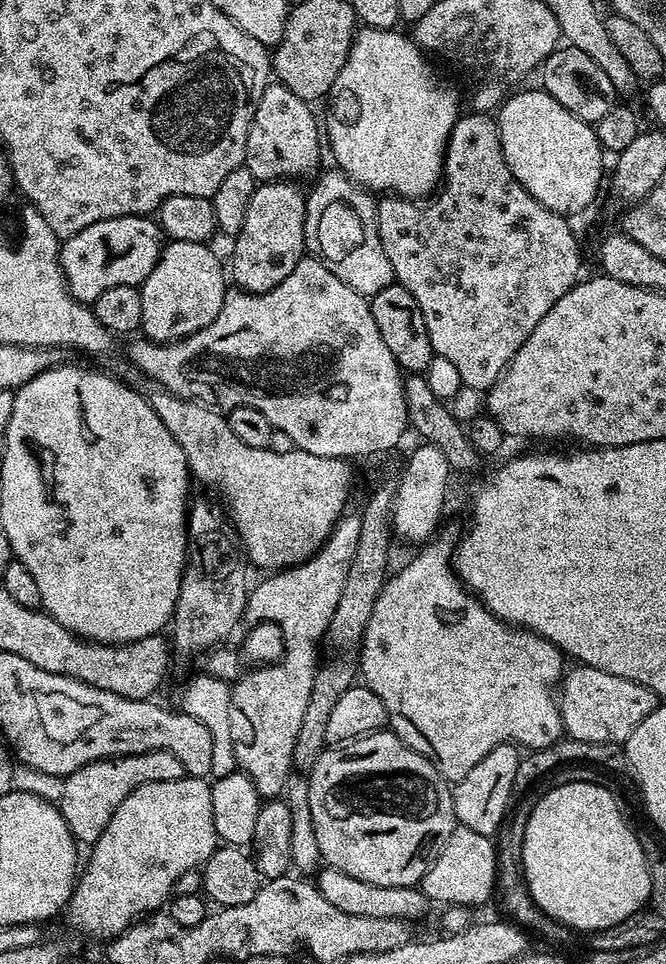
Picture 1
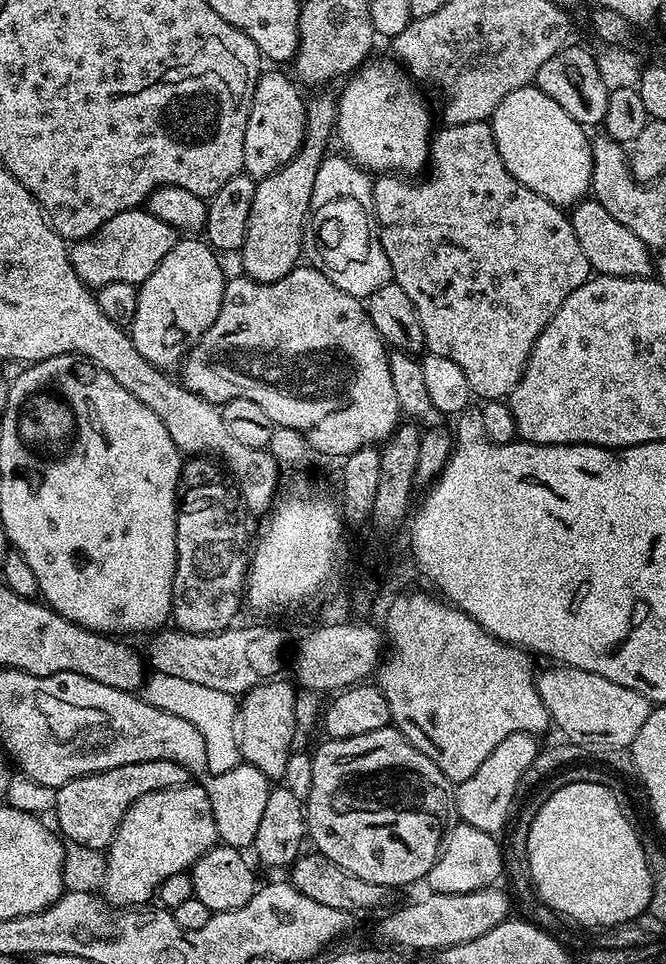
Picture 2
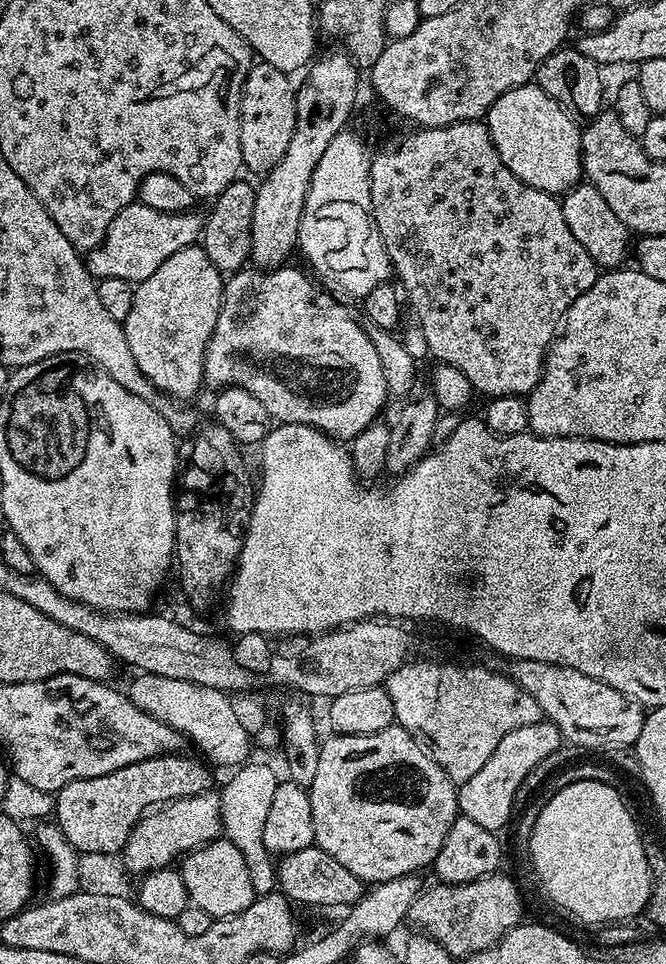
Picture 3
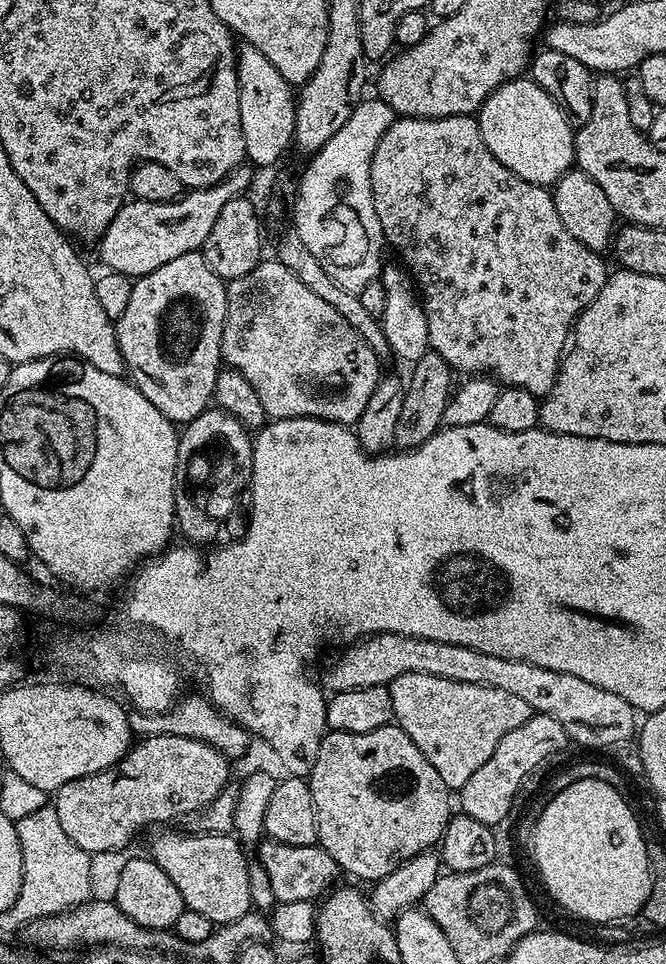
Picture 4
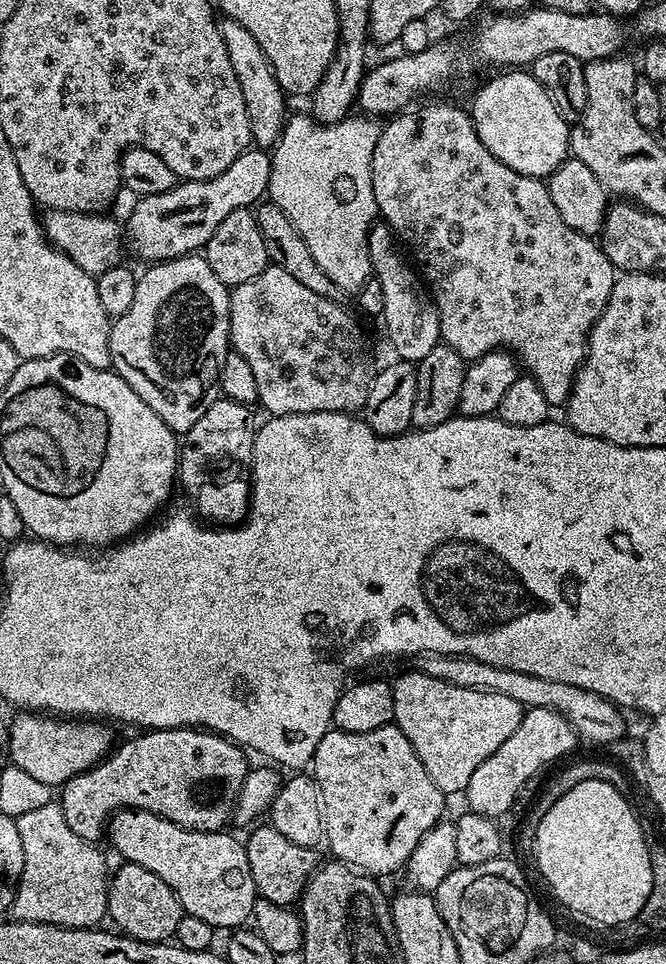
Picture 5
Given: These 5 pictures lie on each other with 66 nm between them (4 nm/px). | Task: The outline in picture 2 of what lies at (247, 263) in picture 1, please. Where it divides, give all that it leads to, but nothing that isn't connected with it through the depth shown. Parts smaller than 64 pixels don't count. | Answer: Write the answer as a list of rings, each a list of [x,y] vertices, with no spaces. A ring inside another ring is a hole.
[[[316,90],[305,103],[305,138],[292,160],[268,177],[256,180],[254,203],[250,206],[250,222],[246,226],[246,242],[238,253],[243,275],[263,284],[286,278],[301,263],[308,213],[312,206],[314,178],[318,166],[329,155],[328,139],[336,131],[337,93]]]

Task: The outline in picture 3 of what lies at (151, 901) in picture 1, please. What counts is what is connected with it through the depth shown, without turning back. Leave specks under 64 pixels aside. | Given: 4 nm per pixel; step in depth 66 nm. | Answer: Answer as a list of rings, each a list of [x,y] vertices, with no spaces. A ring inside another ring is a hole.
[[[209,790],[190,798],[172,800],[169,804],[159,805],[155,810],[141,816],[128,838],[122,859],[129,873],[153,872],[175,865],[193,848],[199,848],[201,844],[208,844],[211,840],[219,840],[221,836],[220,793]]]

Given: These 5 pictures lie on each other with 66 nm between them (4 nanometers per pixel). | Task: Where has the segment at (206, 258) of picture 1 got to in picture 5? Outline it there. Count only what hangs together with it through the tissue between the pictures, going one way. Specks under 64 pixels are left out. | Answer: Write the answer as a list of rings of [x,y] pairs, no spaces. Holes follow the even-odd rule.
[[[189,254],[177,260],[161,260],[139,273],[134,290],[134,302],[126,314],[111,321],[110,358],[112,368],[127,382],[130,390],[166,422],[173,432],[183,434],[210,410],[220,396],[222,362],[230,351],[228,331],[232,328],[229,285],[223,284],[210,270],[203,255]]]

